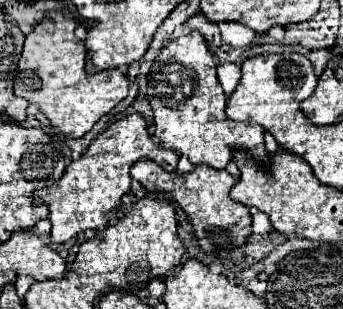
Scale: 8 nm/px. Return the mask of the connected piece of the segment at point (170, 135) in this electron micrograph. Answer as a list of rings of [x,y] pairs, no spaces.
[[[199,32],[175,38],[165,46],[155,58],[147,80],[147,98],[155,114],[155,136],[163,148],[173,148],[177,154],[187,156],[195,166],[207,164],[217,170],[223,170],[231,162],[235,150],[265,154],[263,164],[269,168],[269,156],[263,142],[265,130],[253,124],[237,124],[225,116],[227,98],[215,74],[213,54]]]

